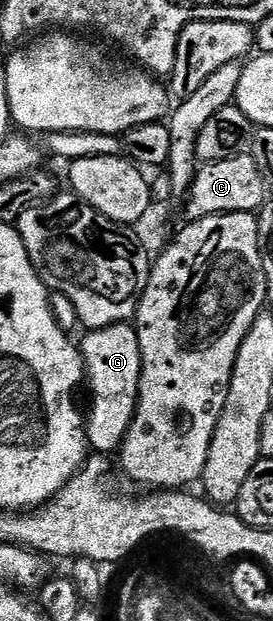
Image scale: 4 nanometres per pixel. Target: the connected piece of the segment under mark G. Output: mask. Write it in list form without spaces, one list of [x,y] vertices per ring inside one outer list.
[[[130,322],[97,327],[88,330],[86,334],[83,343],[81,339],[81,350],[85,368],[85,383],[86,386],[91,386],[91,416],[86,416],[85,419],[87,445],[92,452],[98,453],[100,456],[108,457],[107,455],[111,454],[114,456],[122,448],[139,404],[139,386],[143,376],[141,345],[135,328]]]

